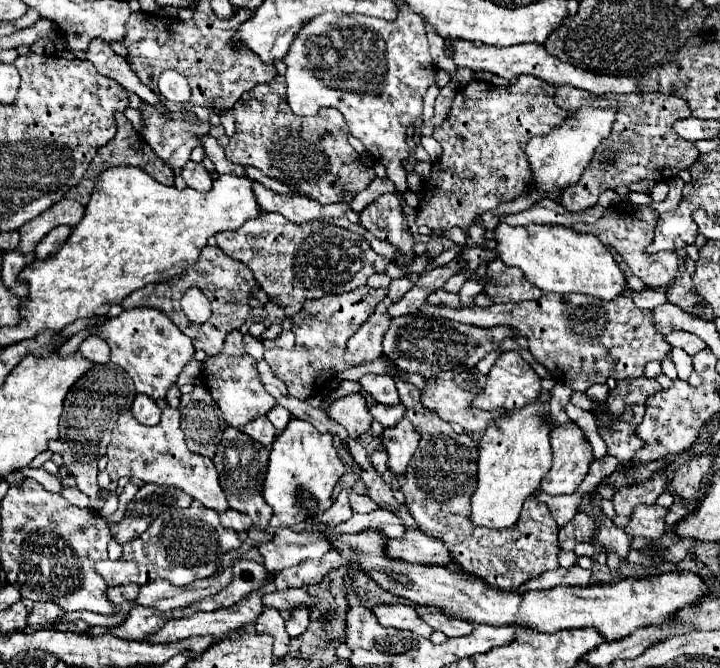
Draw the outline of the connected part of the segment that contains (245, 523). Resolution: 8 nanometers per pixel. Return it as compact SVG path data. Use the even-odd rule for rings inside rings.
M233 508L225 510L219 518L221 518L223 528L233 528L235 532L245 532L245 530L251 526L249 516L247 516L247 514L241 514L241 512L233 510Z

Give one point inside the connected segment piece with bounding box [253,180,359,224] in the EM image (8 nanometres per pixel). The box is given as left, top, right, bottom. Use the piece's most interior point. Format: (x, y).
(297, 208)

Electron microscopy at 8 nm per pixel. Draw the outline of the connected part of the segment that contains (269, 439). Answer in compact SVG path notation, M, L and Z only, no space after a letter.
M267 416L255 418L255 420L249 422L247 426L243 426L241 430L243 430L247 436L251 436L253 440L261 442L263 446L267 446L267 448L269 448L269 444L273 444L273 440L275 440L275 436L277 436L277 430L275 430L275 426L269 422Z

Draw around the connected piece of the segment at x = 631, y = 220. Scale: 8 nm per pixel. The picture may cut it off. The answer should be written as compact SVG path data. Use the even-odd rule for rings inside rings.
M619 202L607 208L607 212L593 224L577 224L573 230L597 236L605 246L613 246L621 258L629 264L635 276L639 276L647 288L665 288L679 274L679 258L675 252L645 254L645 246L653 242L653 228L657 224L657 212L649 206L637 206L631 202Z

